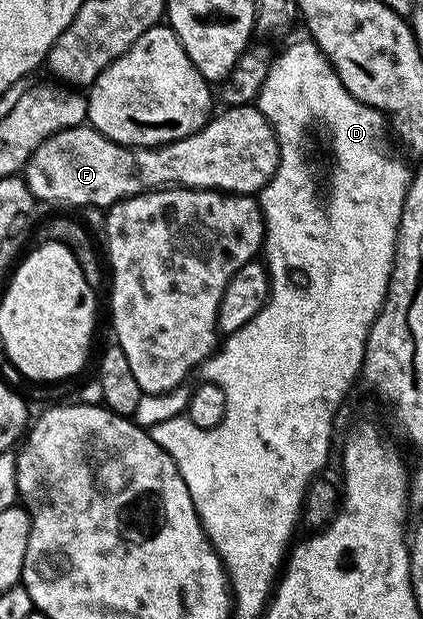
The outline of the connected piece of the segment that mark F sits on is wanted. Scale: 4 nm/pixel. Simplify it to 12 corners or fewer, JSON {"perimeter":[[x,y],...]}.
{"perimeter":[[256,105],[120,146],[88,124],[35,148],[34,199],[108,208],[174,186],[256,195],[277,170]]}

